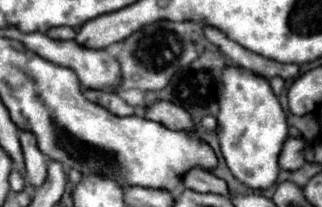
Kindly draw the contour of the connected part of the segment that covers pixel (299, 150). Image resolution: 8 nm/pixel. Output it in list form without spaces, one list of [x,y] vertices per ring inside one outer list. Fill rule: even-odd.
[[[288,138],[280,152],[280,168],[298,170],[306,162],[306,142],[302,138]]]

